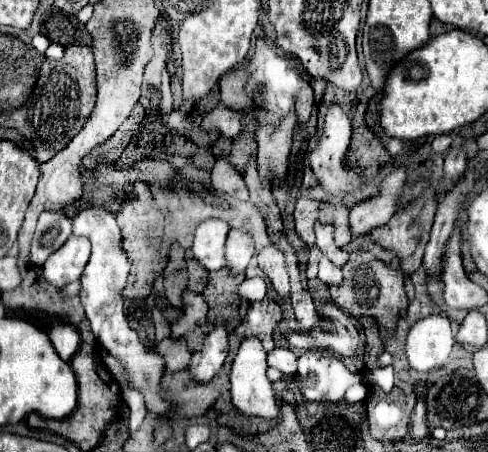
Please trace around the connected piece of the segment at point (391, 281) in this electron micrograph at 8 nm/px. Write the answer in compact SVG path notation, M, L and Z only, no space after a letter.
M353 251L353 253L349 253L349 263L343 267L343 277L345 277L343 285L339 289L331 291L333 303L339 309L351 313L359 321L363 321L365 317L373 319L379 325L383 341L387 337L391 337L393 331L397 329L399 313L403 309L407 309L407 305L409 305L409 299L407 299L405 289L403 289L403 281L405 281L403 273L387 267L385 263L375 259L373 253Z

